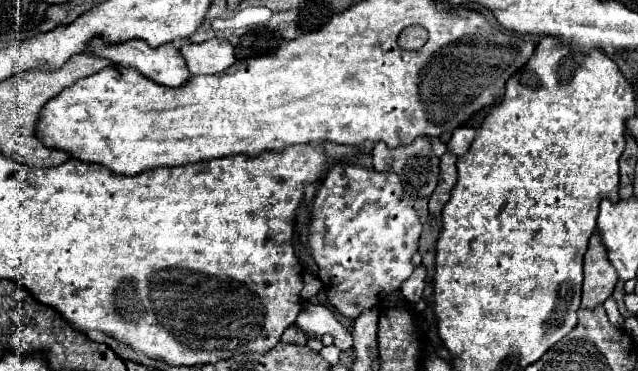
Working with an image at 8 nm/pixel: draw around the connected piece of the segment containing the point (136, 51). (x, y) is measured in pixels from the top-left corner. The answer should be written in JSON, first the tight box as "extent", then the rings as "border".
{"extent":[93,40,191,86],"border":[[[93,40],[93,50],[95,54],[115,64],[135,66],[147,78],[163,86],[183,86],[191,78],[191,72],[187,70],[187,64],[183,62],[179,48],[175,48],[173,44],[151,48],[143,40],[129,40],[107,46],[99,40]]]}

